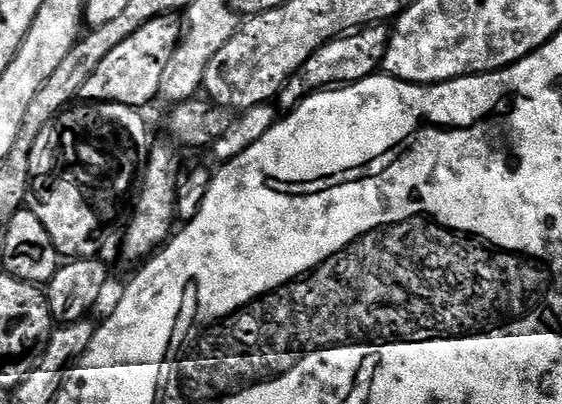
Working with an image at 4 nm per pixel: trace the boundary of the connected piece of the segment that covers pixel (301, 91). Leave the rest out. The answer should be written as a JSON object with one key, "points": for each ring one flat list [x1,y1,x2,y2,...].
{"points":[[379,24,343,34,342,37,324,44,286,81,285,88,276,99,277,109,282,112,296,110,304,99,317,94,319,90,350,86,353,82,379,73,384,56,388,52,390,36,391,31,385,25]]}

